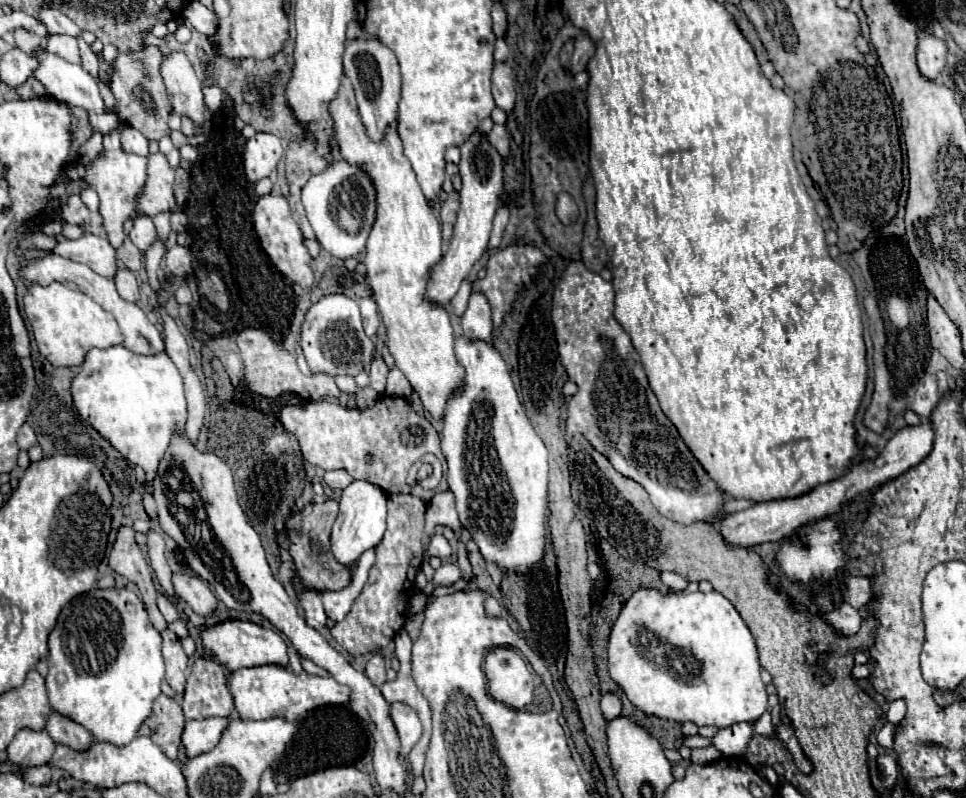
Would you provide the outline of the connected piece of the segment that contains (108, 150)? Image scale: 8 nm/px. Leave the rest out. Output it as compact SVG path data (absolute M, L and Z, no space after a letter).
M119 130L105 136L103 138L103 150L101 154L89 162L89 164L71 164L67 166L67 176L71 180L87 180L99 194L101 198L101 216L103 216L103 228L107 232L107 238L111 242L111 246L117 250L123 240L125 240L125 232L123 232L123 222L135 212L137 206L137 198L141 196L141 190L145 186L145 178L147 178L147 156L137 156L137 154L127 154L121 150L119 144Z

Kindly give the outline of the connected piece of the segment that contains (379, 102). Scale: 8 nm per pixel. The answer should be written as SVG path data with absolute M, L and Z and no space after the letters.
M377 38L351 40L345 46L343 72L353 84L361 122L365 126L367 136L373 142L381 142L381 138L385 136L385 130L389 126L397 126L397 104L401 98L401 74L399 74L399 62L395 54L387 46L383 46Z

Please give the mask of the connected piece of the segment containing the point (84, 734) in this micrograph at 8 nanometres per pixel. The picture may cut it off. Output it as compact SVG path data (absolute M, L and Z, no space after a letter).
M51 712L45 730L53 738L53 742L57 742L61 746L69 746L71 750L77 750L77 752L89 750L89 746L93 742L91 734L83 726L71 722L65 716L59 716L57 712Z

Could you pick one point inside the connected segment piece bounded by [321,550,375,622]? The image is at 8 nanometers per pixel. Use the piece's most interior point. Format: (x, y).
(337, 604)

